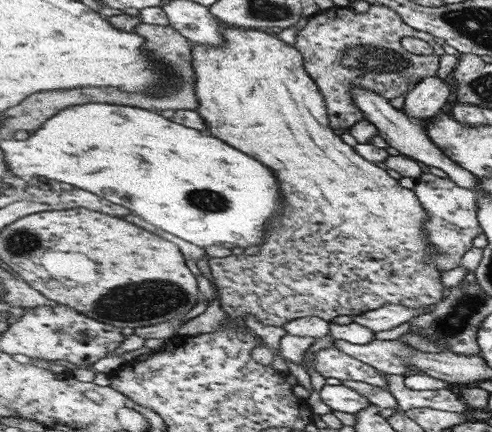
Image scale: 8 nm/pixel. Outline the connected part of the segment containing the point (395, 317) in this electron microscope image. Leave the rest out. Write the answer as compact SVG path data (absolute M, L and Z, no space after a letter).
M386 304L374 311L362 312L354 316L354 322L368 328L371 332L383 332L397 328L401 324L410 321L417 315L429 312L434 309L434 305L423 308L407 308L400 304Z

